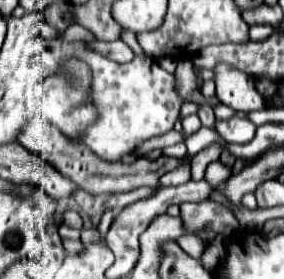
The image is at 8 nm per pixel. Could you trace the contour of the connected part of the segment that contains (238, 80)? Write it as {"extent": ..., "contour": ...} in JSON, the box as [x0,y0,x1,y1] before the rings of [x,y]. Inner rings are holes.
{"extent":[215,63,265,111],"contour":[[[219,63],[215,67],[215,83],[217,83],[217,97],[221,103],[233,107],[235,111],[257,111],[265,107],[265,99],[255,89],[255,81],[235,67],[225,67]]]}

